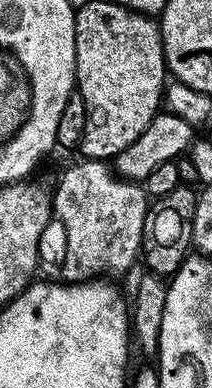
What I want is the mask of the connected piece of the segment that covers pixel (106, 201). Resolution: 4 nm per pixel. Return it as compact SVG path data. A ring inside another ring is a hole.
M79 159L76 165L71 165L59 177L59 186L53 189L53 217L56 222L63 224L63 277L62 280L67 283L82 283L92 279L102 278L103 273L123 273L126 269L131 269L140 260L140 249L142 247L142 228L145 227L146 213L149 206L147 190L140 182L126 181L119 176L114 168L103 159Z

